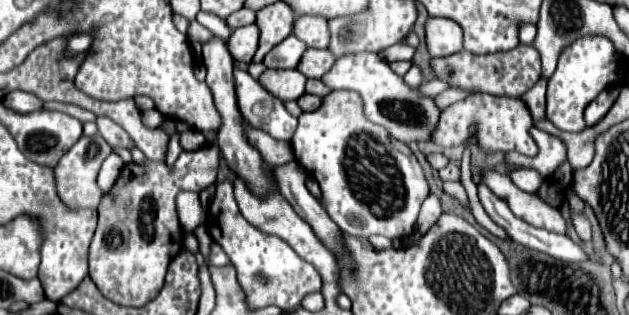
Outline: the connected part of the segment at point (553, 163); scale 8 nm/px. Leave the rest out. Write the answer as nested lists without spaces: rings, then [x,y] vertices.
[[[531,128],[529,132],[535,136],[535,142],[539,146],[539,156],[527,158],[523,154],[505,154],[505,166],[515,168],[515,170],[531,168],[531,170],[537,170],[545,180],[553,180],[553,174],[567,160],[565,142],[537,128]]]

